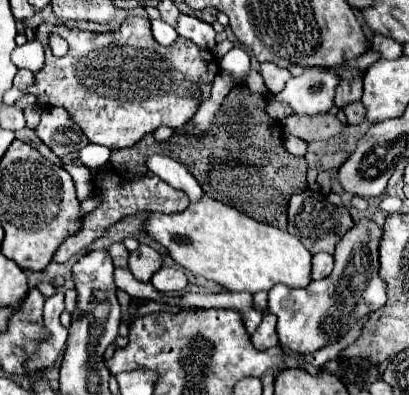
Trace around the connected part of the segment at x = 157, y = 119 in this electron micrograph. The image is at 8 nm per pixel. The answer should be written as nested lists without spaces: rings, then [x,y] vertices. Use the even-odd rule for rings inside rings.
[[[131,17],[119,31],[113,33],[85,33],[79,29],[67,29],[65,25],[39,25],[35,37],[45,45],[45,67],[35,73],[35,83],[27,89],[39,101],[39,105],[65,107],[75,123],[83,129],[89,143],[105,145],[109,149],[133,147],[145,133],[153,133],[159,125],[183,127],[191,121],[199,109],[199,103],[207,101],[211,95],[213,79],[219,73],[219,61],[213,59],[209,49],[197,47],[193,41],[179,37],[171,47],[159,47],[151,35],[151,25],[147,19]],[[57,33],[69,43],[65,57],[53,57],[49,51],[49,35]]]

